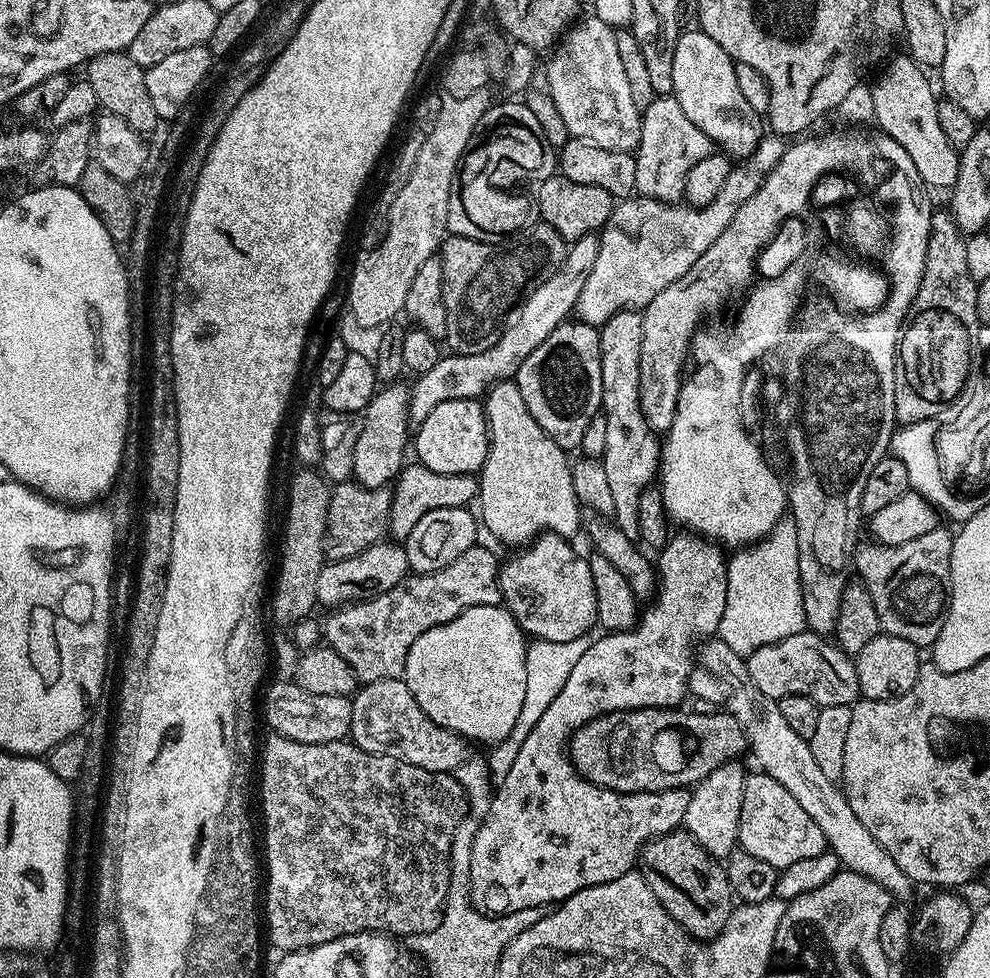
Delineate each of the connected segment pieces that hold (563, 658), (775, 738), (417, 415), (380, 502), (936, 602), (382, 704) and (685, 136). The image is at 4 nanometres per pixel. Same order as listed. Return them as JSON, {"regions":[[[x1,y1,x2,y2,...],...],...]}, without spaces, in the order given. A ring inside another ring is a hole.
{"regions":[[[588,633,576,639,571,639,570,642,560,643,533,639,528,644,525,666,526,693,520,715,518,715,517,721,514,722,510,734,491,749,493,751,488,758,488,770,493,787,500,787,502,782,506,780,510,767,514,764,514,759,518,756,522,744,526,742,526,737,531,730,534,730,534,726,538,724,539,719,545,714,550,702,558,696,558,692,562,690,570,676,570,672,574,668,574,663,578,662,582,654,590,648,593,639,593,635]],[[719,638,709,639,705,644,708,645,704,648,703,667,711,671,726,688,731,689,726,703,727,711,744,731,747,747,752,747,752,756,760,763,757,765,775,780,782,782,782,786,794,794,798,806,802,806,802,810,806,810,806,814,818,822,828,848,840,859,847,871,857,872,878,882,878,886,886,889,893,898,910,895,914,891,912,881,906,874,902,874,902,870,898,870,898,862,894,862,889,852,876,841,874,834,870,834,870,830,858,822,858,814,850,810,843,791,833,780,826,778,822,770,818,770,818,762,814,762,814,754,810,754,808,741,790,730,786,718,782,718,779,703,762,694,758,686,754,686,748,676,745,661,736,653,739,651]],[[595,235,583,236,571,241,559,270,552,276,545,276,536,289,523,297,522,303,511,317,512,325,510,320,507,327,501,331,498,342,482,350,482,354,441,355,438,366,434,366,434,370,415,377,416,385,414,383,411,385,408,398,408,414,411,423,420,425,426,418,426,414,430,414,430,410,434,410,434,406,439,406,442,402,480,398,493,384,511,381,522,366,522,362,530,358,534,349,542,342,546,342,550,333,573,315,578,294,582,294,582,286,586,286,586,278,591,274,594,258,598,258,599,245,599,239]],[[355,482,333,483,329,498,327,548,329,557,353,556,381,543,388,532,388,511,392,505,392,488,363,488]],[[937,526,914,542,886,546,869,542,854,552,854,572,870,590,874,610,878,610,880,627,889,636,906,638,917,646,930,646,938,638,950,599,950,558,953,533]],[[402,678,398,680,381,680,378,685,378,691,380,691,380,700,356,700,352,705,352,730,351,735,354,737,354,743,359,746,359,748,365,748,367,752,376,752,379,756,396,756,399,760,405,760,411,764,417,764,422,766,426,770,431,772,447,772,449,774,455,773,456,767,464,760,464,745,466,745,466,740,463,736,456,732,451,732,451,730,443,728,442,725,435,724,426,713,423,712,422,706,418,706,418,702,414,698,414,694,410,694,408,689,408,683]],[[662,96,650,102,650,106,643,109,640,117,640,138,639,143,634,148,636,158,636,186,635,191,641,197,650,200,662,200,666,204,675,205,684,195,684,183,686,174,697,162,702,162,702,158,712,155,714,145,712,140,682,114,682,106,672,96]]]}

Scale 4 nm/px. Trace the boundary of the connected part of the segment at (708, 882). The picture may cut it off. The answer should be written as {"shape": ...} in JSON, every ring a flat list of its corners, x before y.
{"shape":[[677,829,644,844,638,857,638,870,654,891,655,897,662,902,666,914,670,914,676,919,695,940,705,942,714,940,727,926,734,907,734,897,729,886,727,869,715,857,711,857,685,829]]}

